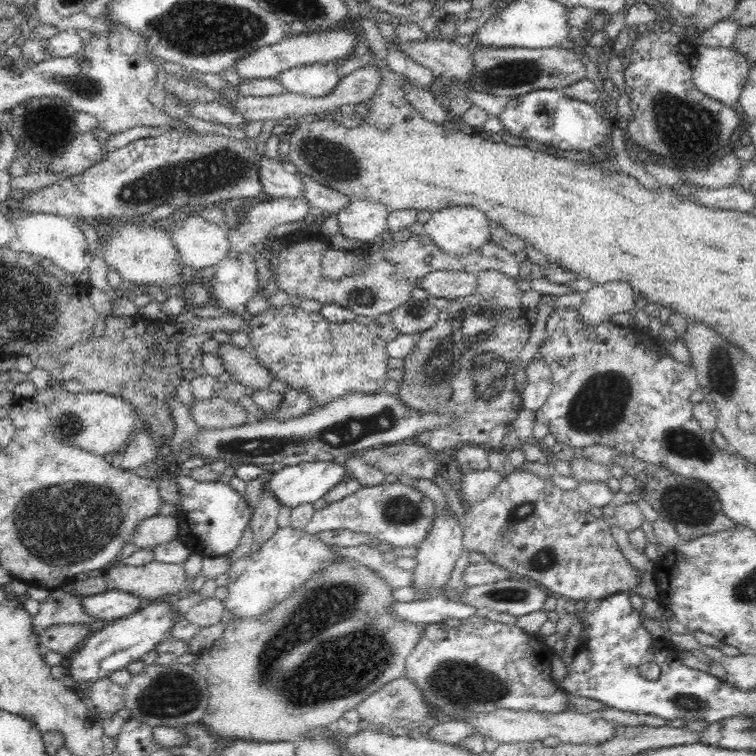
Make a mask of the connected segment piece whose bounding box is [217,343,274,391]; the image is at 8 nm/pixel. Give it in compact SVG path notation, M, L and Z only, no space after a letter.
M220 343L217 356L220 357L220 361L222 361L226 372L230 374L231 381L240 382L244 386L254 389L254 391L269 388L272 379L274 379L249 349L239 348L234 343Z

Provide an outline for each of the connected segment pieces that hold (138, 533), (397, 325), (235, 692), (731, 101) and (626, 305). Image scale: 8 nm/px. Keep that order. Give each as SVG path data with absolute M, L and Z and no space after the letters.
M152 516L140 522L133 534L133 543L140 549L152 550L155 546L179 536L179 520L172 516Z
M410 298L392 312L391 327L398 334L416 335L435 325L439 309L428 302Z
M344 557L334 562L326 562L320 572L314 572L312 577L304 582L298 590L288 594L282 602L278 602L266 614L260 618L236 618L225 623L222 634L208 649L197 654L192 662L196 672L203 676L208 683L209 700L204 716L196 725L202 725L216 735L220 741L231 741L232 739L248 739L254 742L293 742L296 737L305 734L307 730L320 727L333 726L347 710L352 710L359 705L369 694L376 692L387 682L400 678L405 674L405 661L410 652L416 648L421 641L424 624L416 624L407 620L396 620L389 615L388 607L397 601L392 595L392 588L382 577L375 574L366 565L355 559Z
M698 44L696 50L695 87L722 104L737 107L753 63L732 48L710 48Z
M604 282L593 284L585 292L577 309L580 320L589 326L611 321L620 312L634 312L635 292L629 282Z

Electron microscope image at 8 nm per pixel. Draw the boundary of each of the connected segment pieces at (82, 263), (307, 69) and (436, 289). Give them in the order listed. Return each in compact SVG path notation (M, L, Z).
M30 213L24 218L13 220L13 224L17 232L16 237L28 255L38 254L66 272L82 272L89 268L93 258L92 250L80 225L74 219L56 214Z
M316 63L284 69L275 80L288 92L321 97L327 95L341 77L331 64Z
M437 270L419 280L419 288L434 298L464 298L475 292L477 274Z

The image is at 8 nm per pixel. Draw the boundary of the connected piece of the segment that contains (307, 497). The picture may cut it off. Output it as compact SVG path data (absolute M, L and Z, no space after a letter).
M334 461L304 462L294 466L285 466L282 470L272 473L272 476L265 482L265 488L274 494L280 505L293 509L323 498L324 494L347 478L348 474L343 464Z

